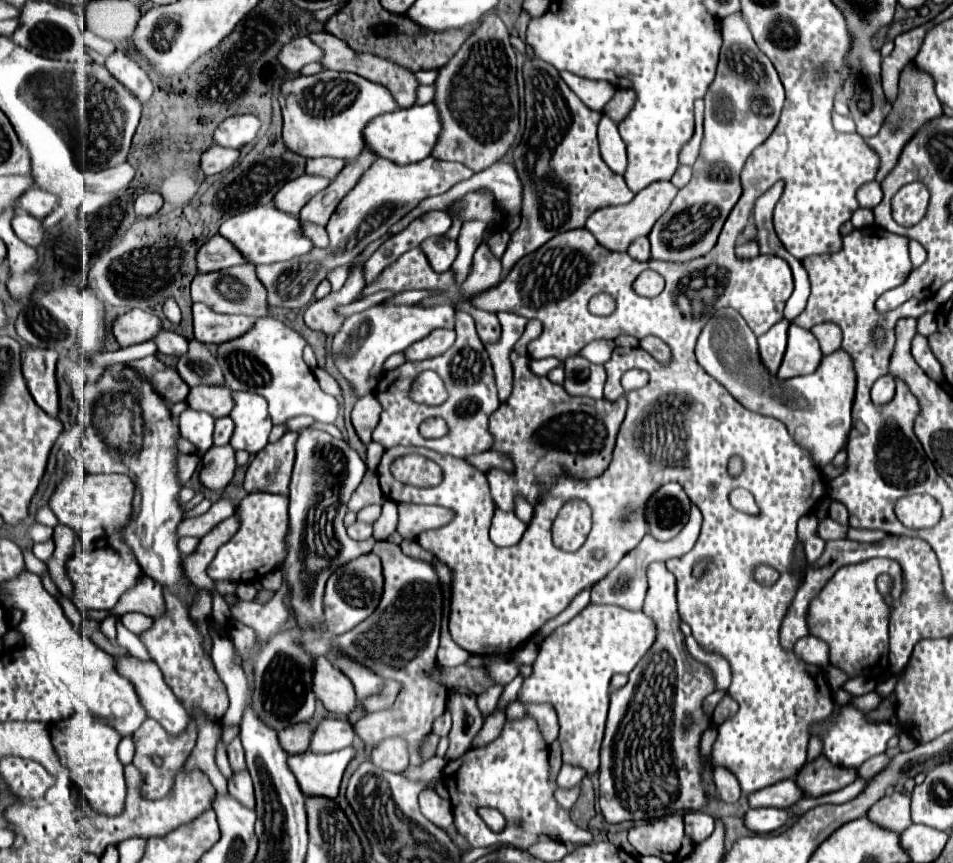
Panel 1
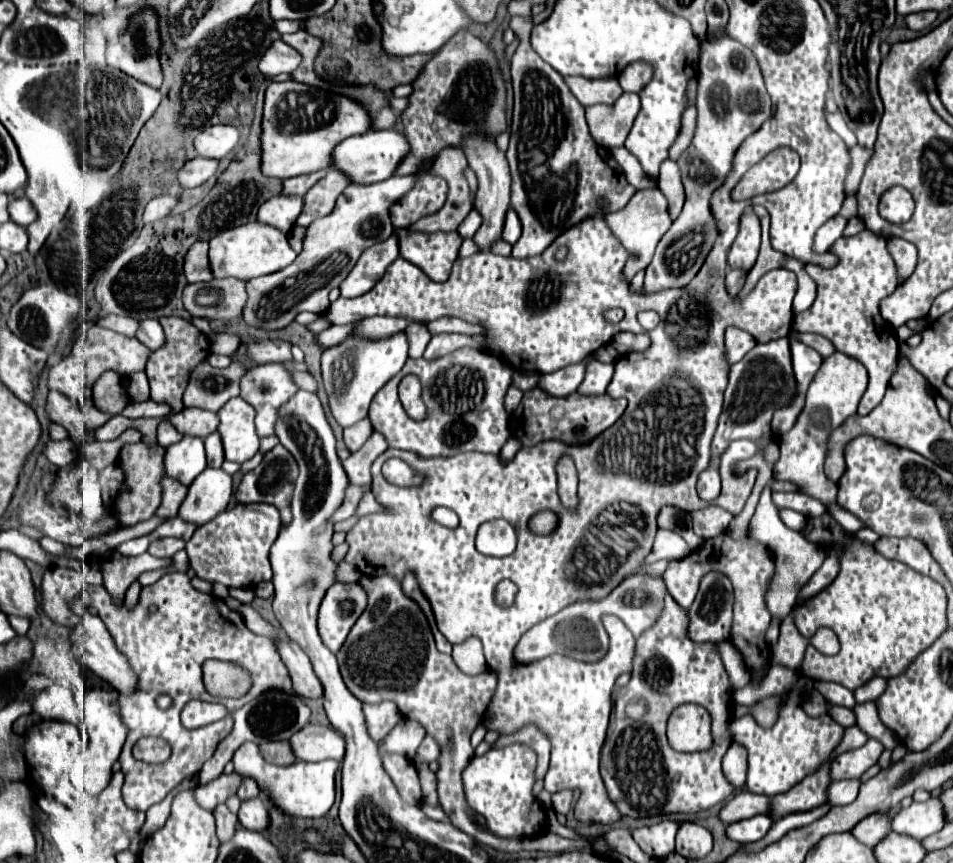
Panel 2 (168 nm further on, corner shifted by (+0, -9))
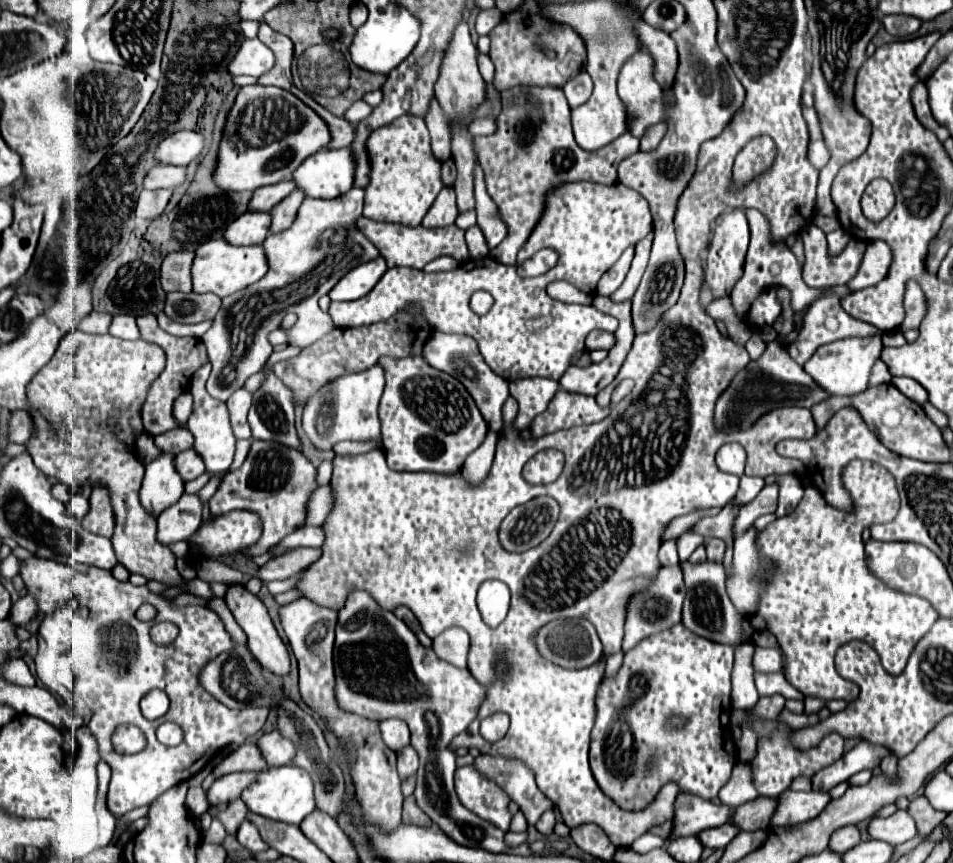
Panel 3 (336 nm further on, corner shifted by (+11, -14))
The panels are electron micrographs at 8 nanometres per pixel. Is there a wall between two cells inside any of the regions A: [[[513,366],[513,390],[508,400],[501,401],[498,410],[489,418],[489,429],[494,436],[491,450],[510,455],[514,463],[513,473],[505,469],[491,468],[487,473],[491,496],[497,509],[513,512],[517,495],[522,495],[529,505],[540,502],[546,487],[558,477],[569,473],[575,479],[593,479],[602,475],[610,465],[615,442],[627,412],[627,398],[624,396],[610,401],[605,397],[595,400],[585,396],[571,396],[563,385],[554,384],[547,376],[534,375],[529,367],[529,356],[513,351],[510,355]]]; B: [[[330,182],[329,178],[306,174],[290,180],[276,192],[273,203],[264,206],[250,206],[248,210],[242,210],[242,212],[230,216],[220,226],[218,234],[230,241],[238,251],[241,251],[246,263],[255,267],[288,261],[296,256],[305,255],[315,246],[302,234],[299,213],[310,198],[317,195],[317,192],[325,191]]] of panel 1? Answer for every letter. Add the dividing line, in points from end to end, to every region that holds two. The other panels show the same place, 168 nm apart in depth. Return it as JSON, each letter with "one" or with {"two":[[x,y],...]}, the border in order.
{"A":"one","B":{"two":[[273,203],[276,208],[282,211],[298,215]]}}

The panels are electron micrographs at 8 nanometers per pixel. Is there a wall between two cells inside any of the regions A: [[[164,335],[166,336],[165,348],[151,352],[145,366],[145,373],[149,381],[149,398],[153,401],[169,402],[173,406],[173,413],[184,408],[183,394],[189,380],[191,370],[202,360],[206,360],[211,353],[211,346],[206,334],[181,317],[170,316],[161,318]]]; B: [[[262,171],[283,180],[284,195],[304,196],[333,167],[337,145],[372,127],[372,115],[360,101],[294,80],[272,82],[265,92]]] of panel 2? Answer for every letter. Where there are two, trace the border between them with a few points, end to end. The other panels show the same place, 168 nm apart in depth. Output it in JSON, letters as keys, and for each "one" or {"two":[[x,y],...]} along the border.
{"A":"one","B":{"two":[[325,170],[320,169],[305,174],[289,176],[283,180]]}}

